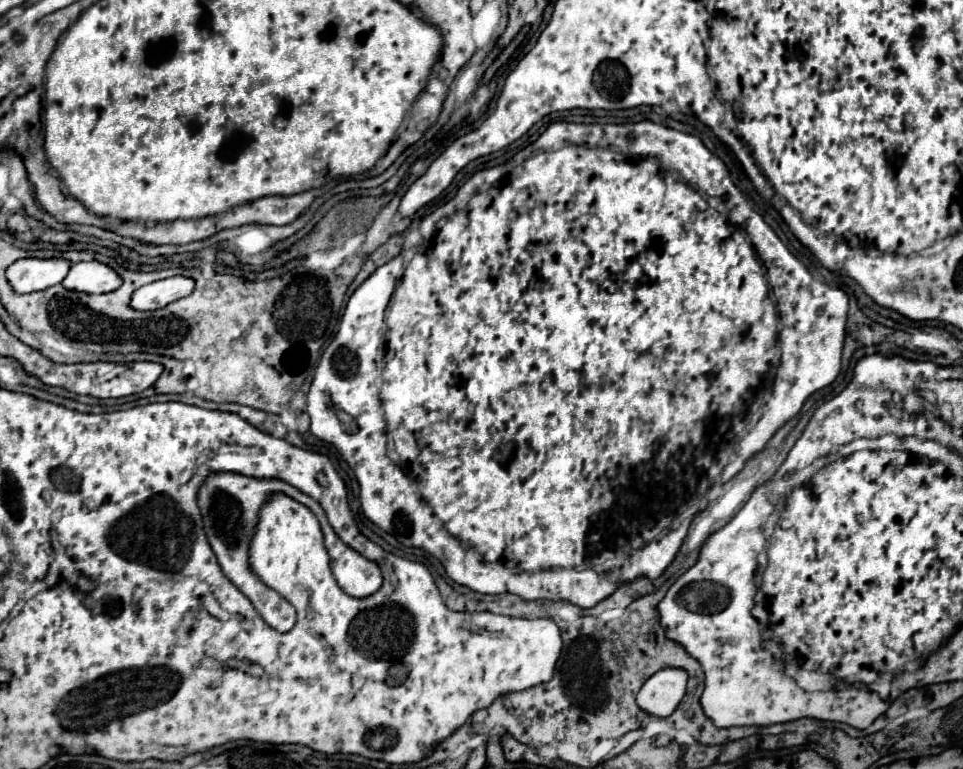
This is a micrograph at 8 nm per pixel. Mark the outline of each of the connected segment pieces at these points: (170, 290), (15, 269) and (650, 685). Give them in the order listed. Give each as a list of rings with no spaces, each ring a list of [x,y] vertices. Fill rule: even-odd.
[[[169,277],[169,279],[155,281],[151,285],[143,285],[133,293],[129,307],[135,311],[163,309],[169,303],[189,295],[193,291],[193,285],[195,283],[185,277]]]
[[[19,259],[7,269],[7,281],[15,293],[33,293],[59,285],[67,271],[65,259]]]
[[[661,669],[649,677],[637,693],[637,705],[655,717],[669,717],[685,695],[687,673],[683,669]]]

